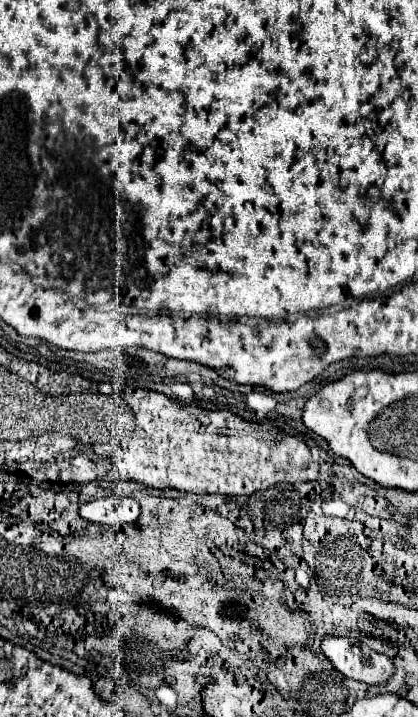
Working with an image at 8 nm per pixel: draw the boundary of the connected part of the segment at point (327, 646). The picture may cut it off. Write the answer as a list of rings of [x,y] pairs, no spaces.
[[[328,636],[322,640],[322,652],[342,676],[358,682],[378,686],[386,684],[394,674],[394,664],[386,654],[368,648],[356,638]]]

